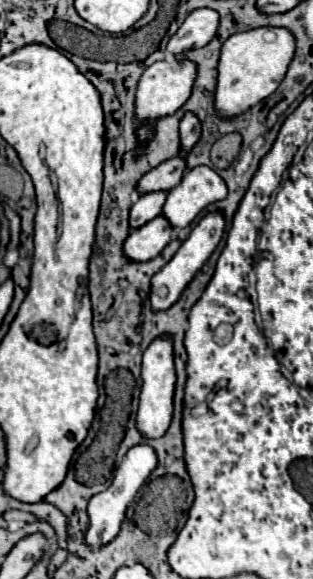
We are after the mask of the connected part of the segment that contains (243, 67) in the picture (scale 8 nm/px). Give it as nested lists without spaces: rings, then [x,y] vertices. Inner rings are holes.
[[[258,27],[244,33],[234,33],[226,39],[220,51],[216,109],[222,117],[234,117],[254,107],[272,95],[282,83],[288,65],[296,51],[296,39],[286,27]]]

